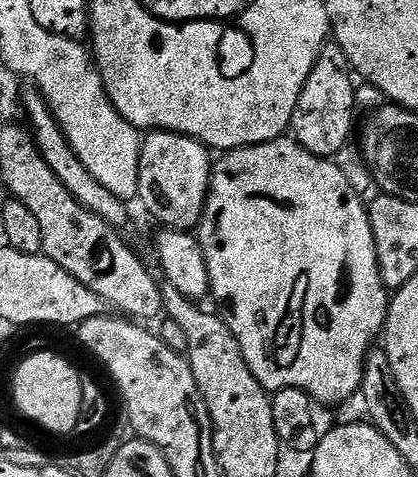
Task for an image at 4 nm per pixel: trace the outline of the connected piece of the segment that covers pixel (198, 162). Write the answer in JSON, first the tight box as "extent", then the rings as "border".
{"extent":[139,131,214,231],"border":[[[153,131],[141,142],[139,155],[139,201],[162,226],[193,231],[200,226],[207,203],[214,158],[201,141],[182,133]]]}

